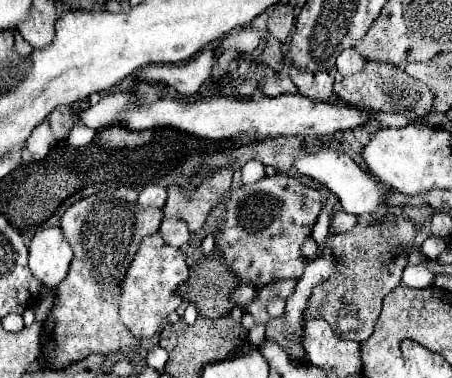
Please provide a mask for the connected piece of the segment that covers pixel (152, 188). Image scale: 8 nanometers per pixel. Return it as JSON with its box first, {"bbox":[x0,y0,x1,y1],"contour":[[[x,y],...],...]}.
{"bbox":[138,185,166,209],"contour":[[[146,185],[146,187],[140,191],[138,203],[140,203],[142,207],[162,209],[164,203],[166,203],[166,189],[160,187],[160,185]]]}

